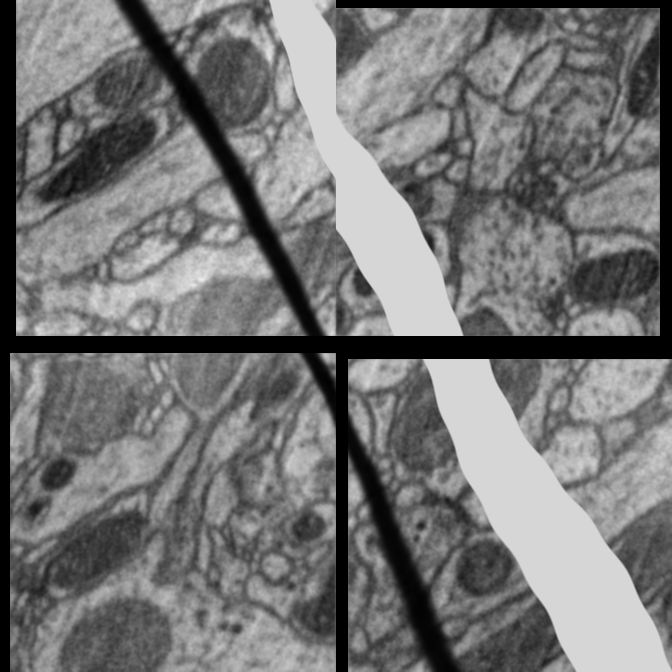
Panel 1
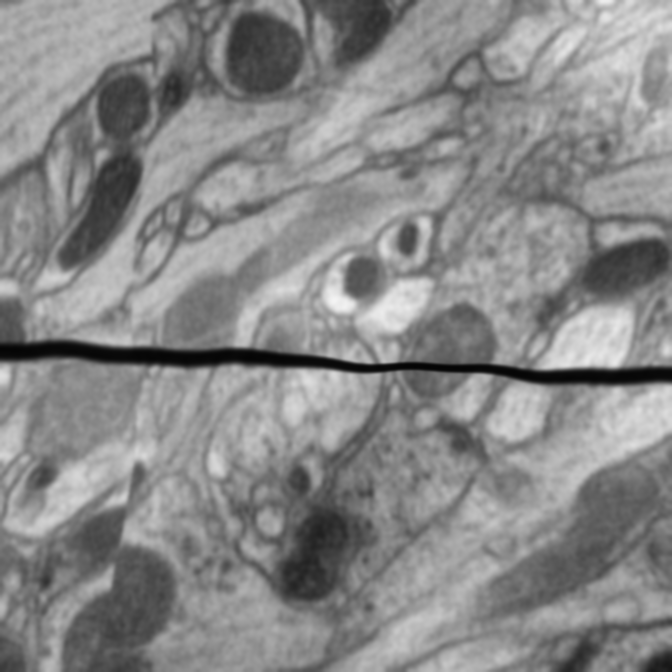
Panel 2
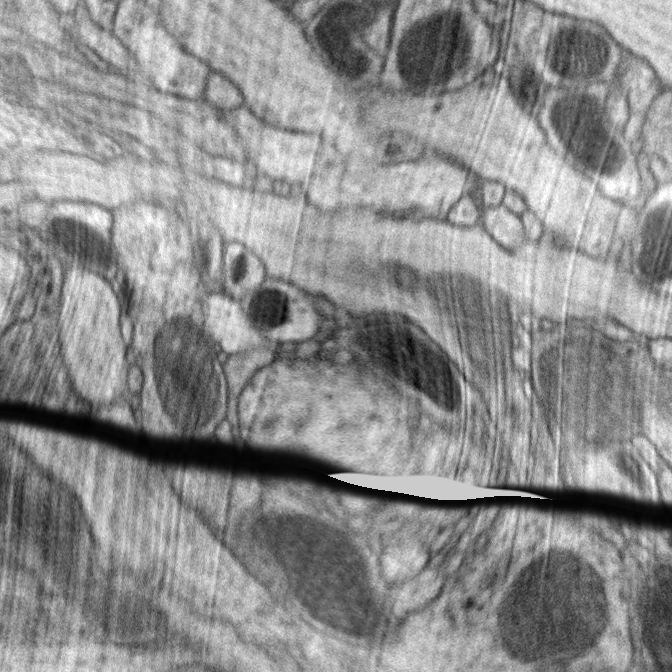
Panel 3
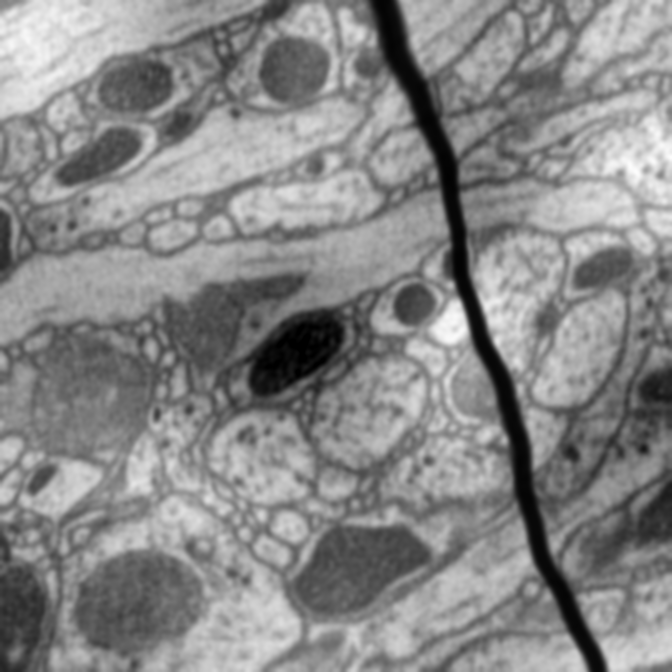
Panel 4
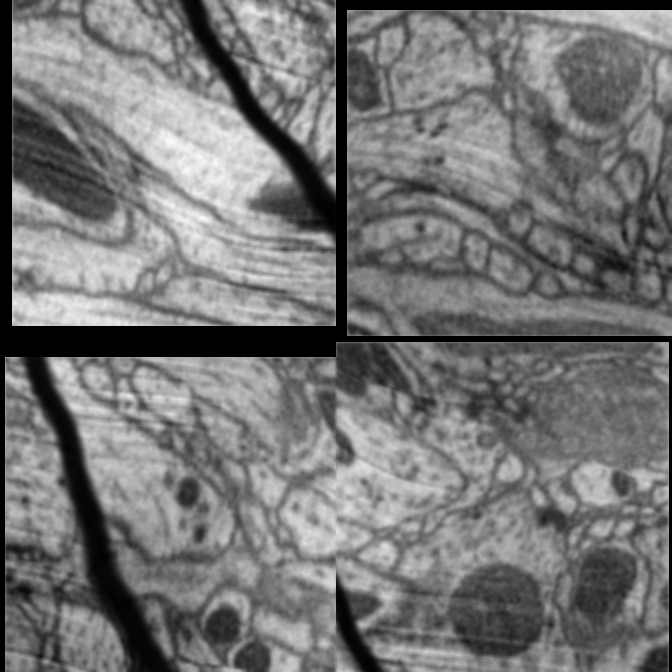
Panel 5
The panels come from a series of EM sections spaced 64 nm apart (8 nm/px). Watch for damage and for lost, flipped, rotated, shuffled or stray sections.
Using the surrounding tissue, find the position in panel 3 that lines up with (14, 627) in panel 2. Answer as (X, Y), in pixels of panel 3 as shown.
(653, 570)

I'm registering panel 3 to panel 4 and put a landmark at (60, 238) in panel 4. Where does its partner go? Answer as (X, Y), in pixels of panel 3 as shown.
(592, 238)

